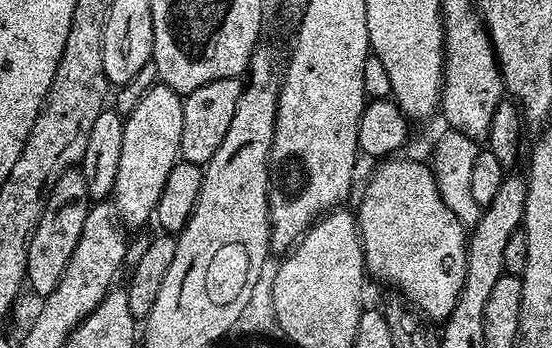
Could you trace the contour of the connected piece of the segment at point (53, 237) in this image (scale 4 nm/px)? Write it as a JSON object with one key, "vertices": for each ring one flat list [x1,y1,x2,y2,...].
{"vertices":[[74,168,63,172,63,176,59,176,59,180,49,191,39,224,28,242,26,281,38,297,50,295,59,284,67,260,70,259,79,242,79,236,83,233,83,220,87,220,90,205,87,180,83,180,80,169]]}

